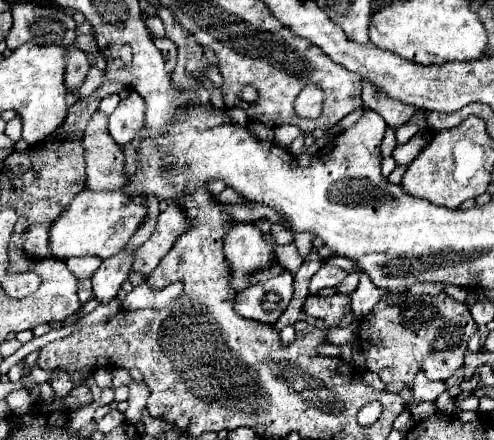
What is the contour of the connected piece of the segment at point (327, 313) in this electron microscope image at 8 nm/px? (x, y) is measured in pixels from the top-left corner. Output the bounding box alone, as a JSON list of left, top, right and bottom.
[302,294,350,326]

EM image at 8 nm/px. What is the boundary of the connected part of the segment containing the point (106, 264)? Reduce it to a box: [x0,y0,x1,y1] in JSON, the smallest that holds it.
[92,247,135,302]

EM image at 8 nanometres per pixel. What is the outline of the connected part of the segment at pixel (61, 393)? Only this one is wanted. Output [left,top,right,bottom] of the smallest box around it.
[50,372,74,398]

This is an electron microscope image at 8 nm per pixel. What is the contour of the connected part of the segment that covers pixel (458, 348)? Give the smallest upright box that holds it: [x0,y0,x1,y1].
[356,294,478,384]

